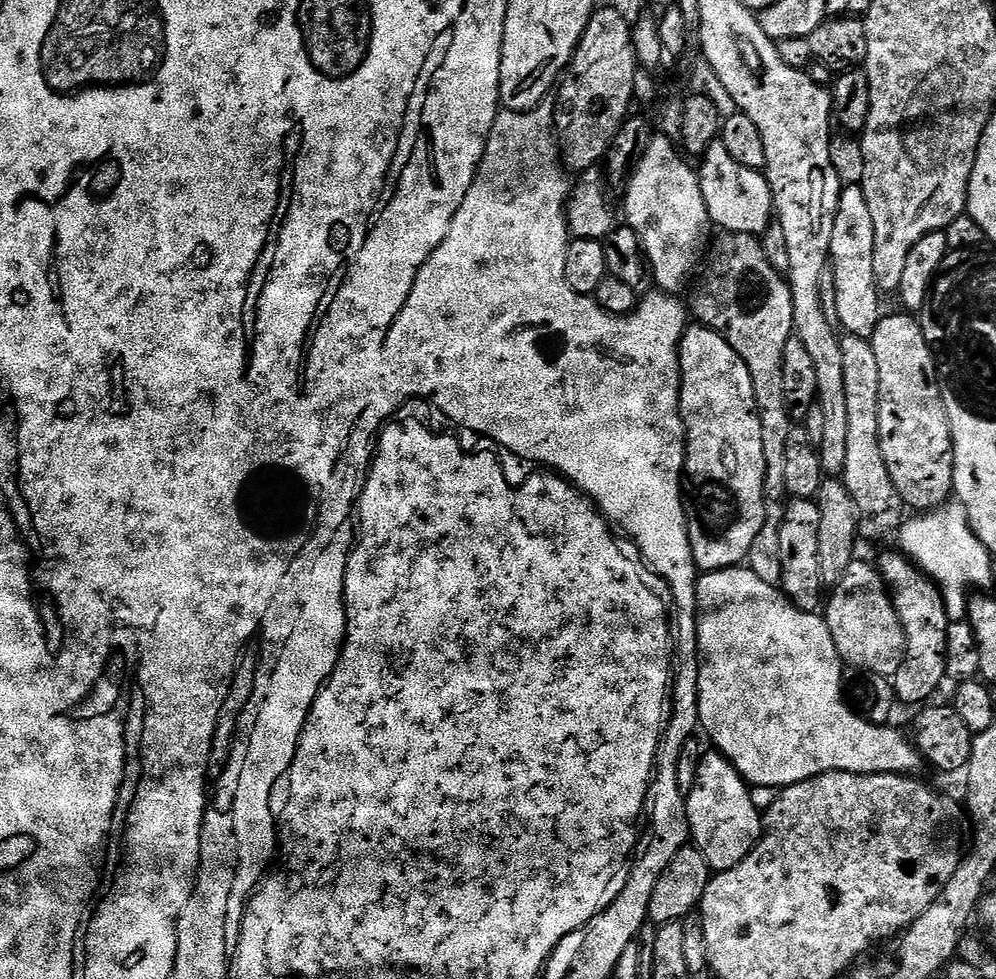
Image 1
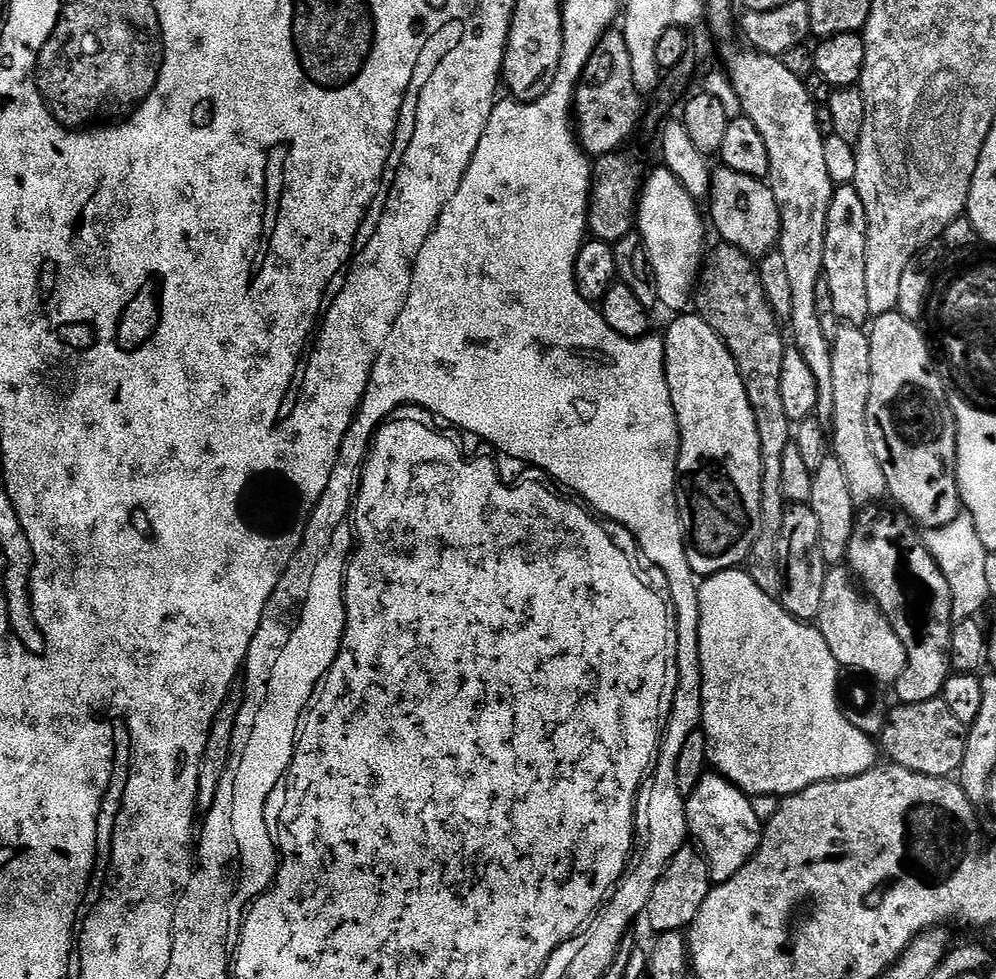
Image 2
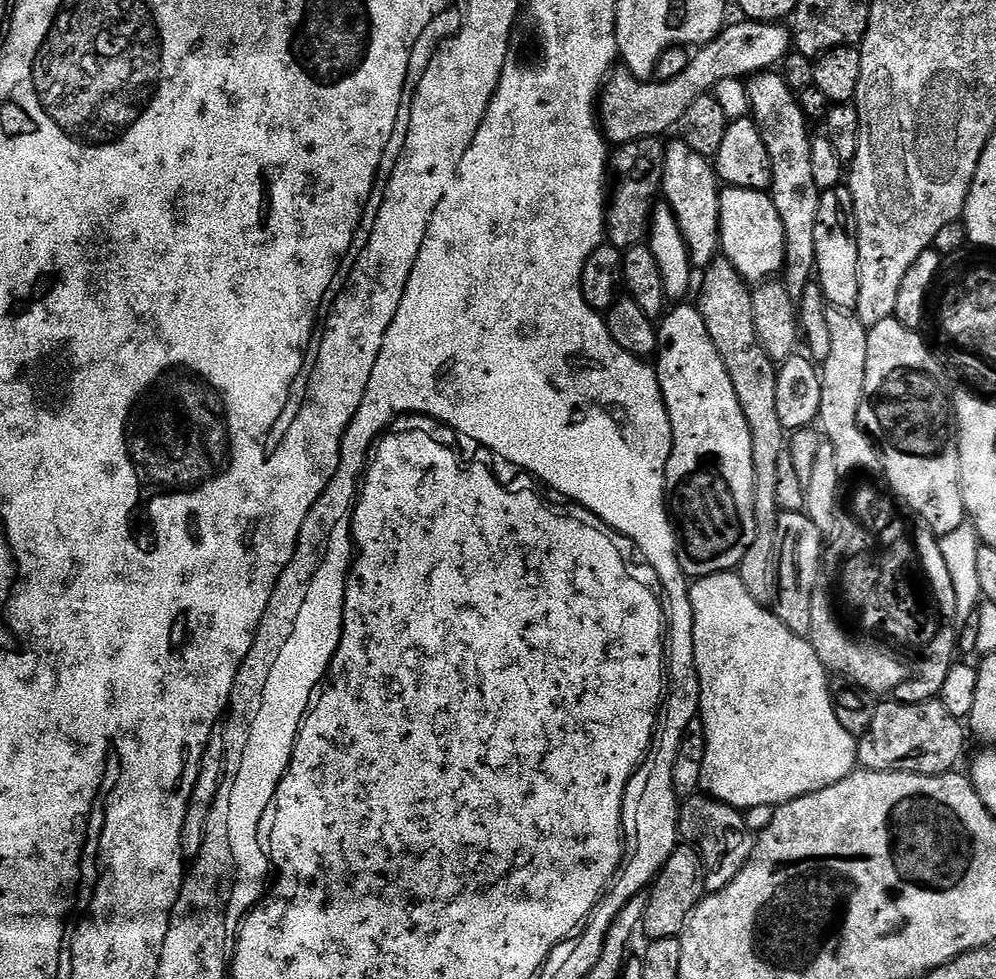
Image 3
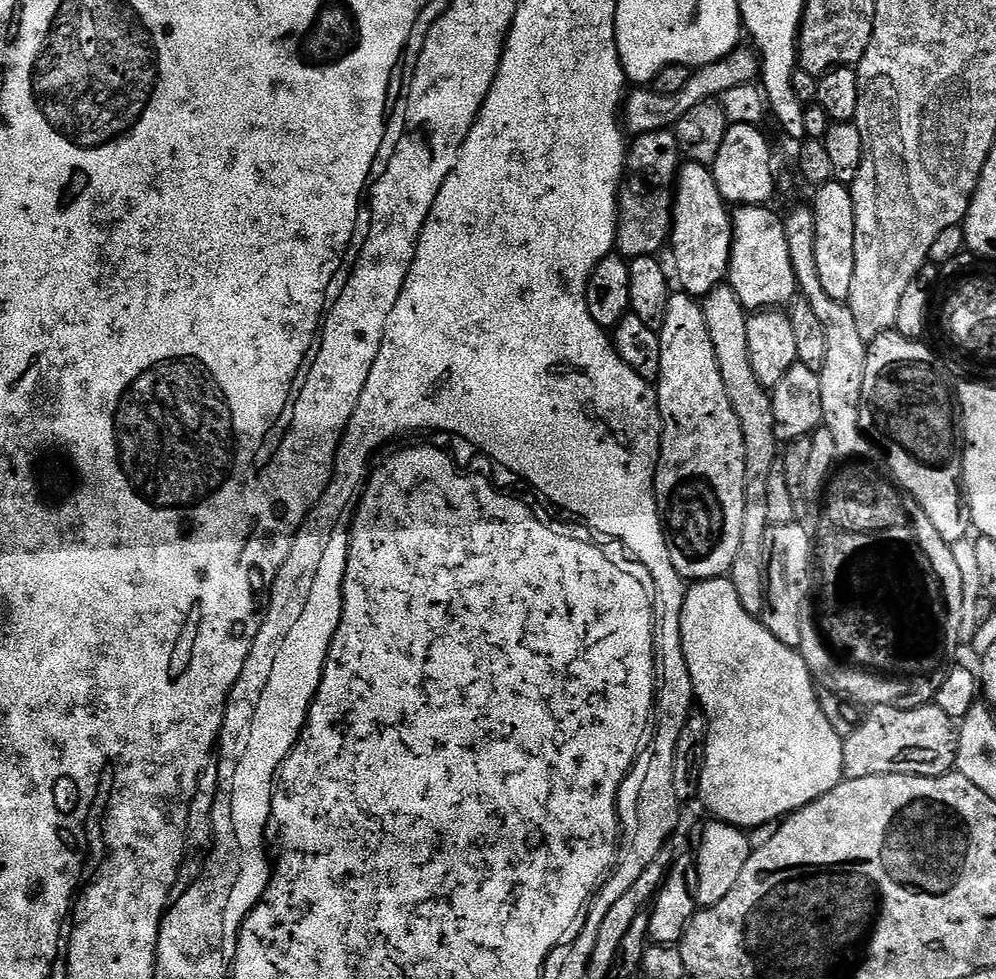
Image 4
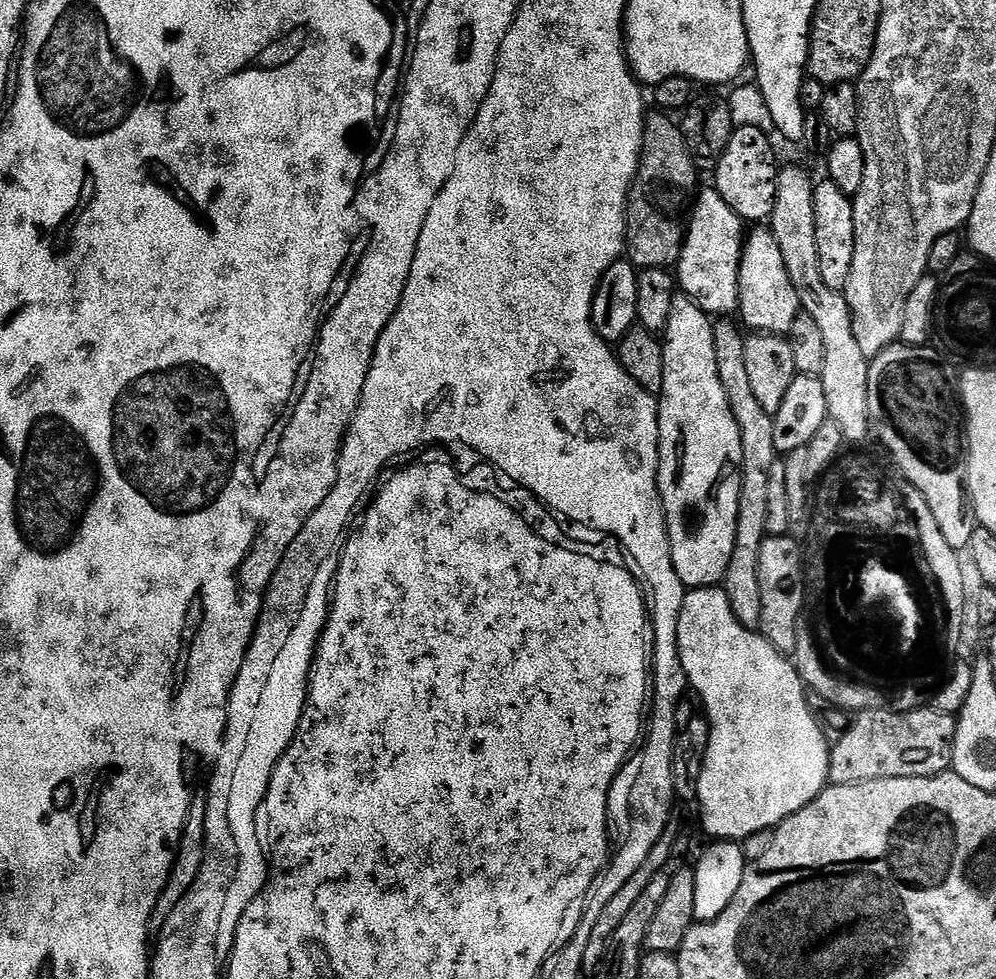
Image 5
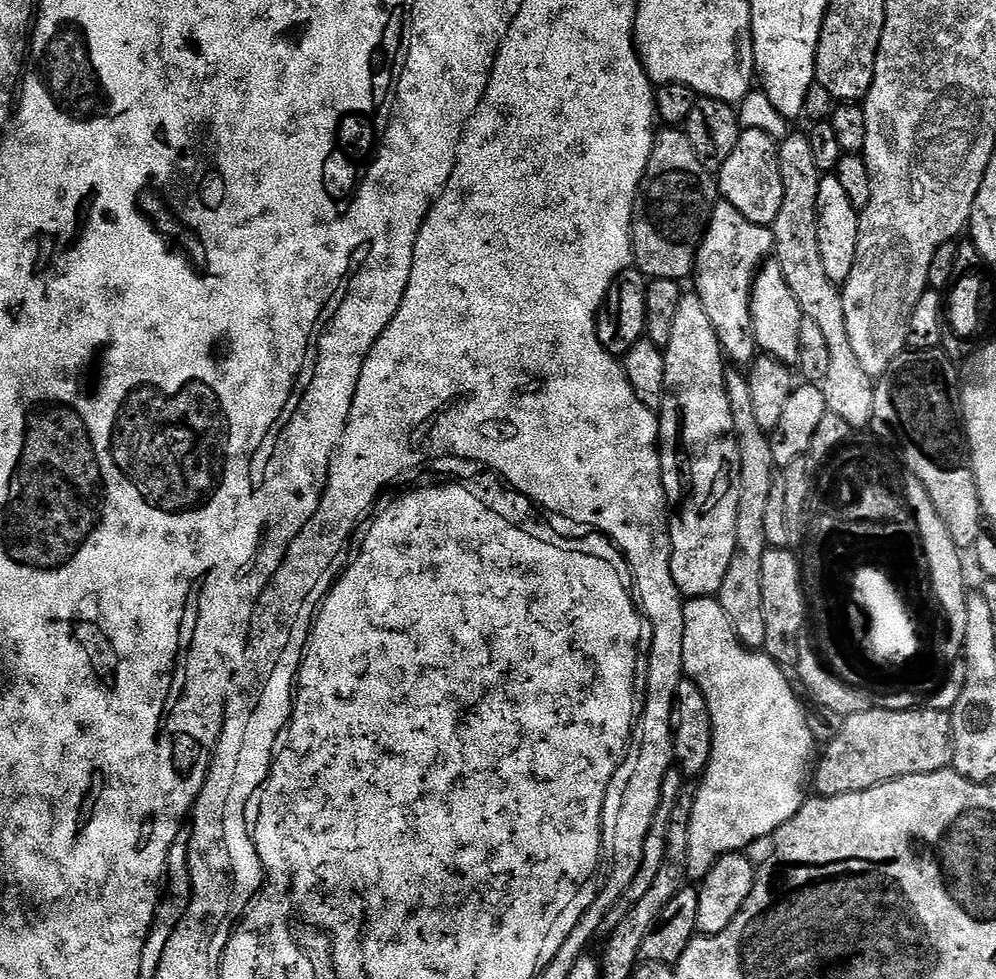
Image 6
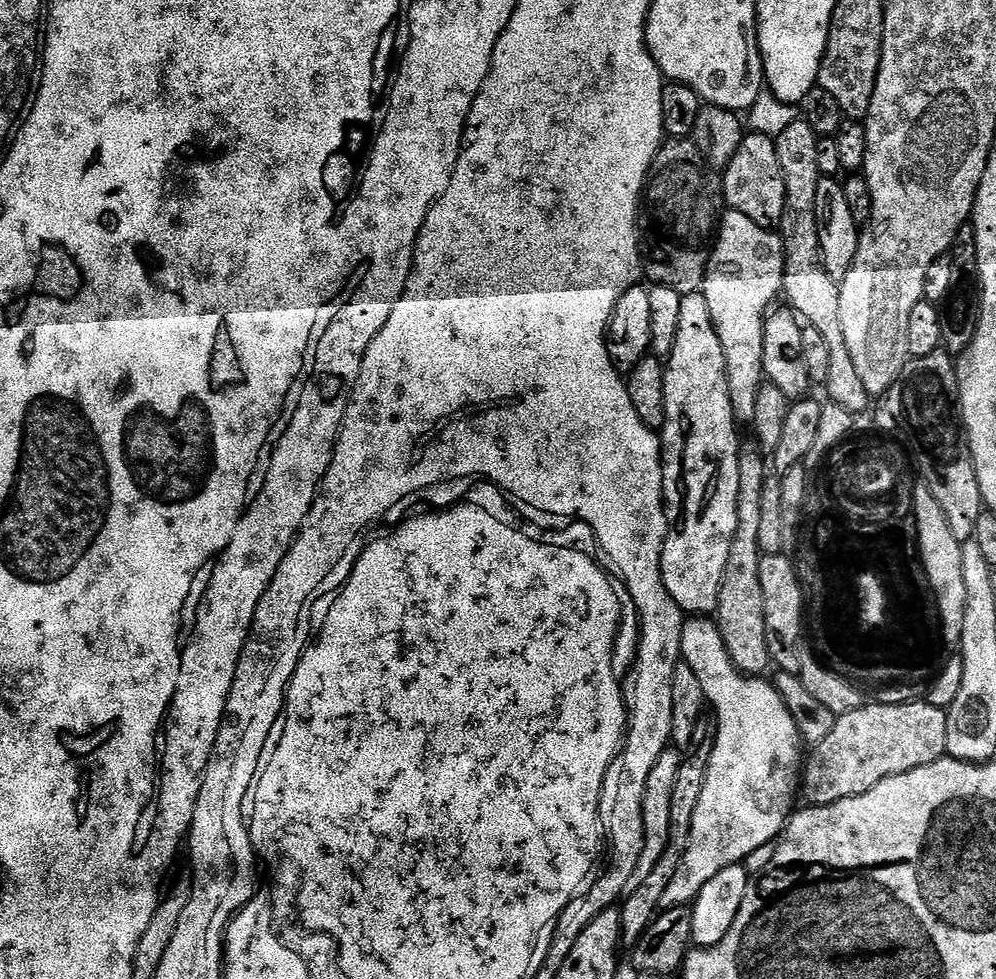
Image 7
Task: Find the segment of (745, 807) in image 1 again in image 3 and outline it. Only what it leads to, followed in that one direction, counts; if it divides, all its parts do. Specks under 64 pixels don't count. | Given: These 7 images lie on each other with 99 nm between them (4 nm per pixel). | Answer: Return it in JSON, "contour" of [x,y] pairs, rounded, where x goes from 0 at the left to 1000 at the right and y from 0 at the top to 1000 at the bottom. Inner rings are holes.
{"contour":[[[700,811],[686,818],[683,823],[683,852],[690,861],[702,870],[707,882],[707,906],[712,912],[722,913],[733,901],[739,899],[740,893],[754,879],[755,870],[761,864],[760,855],[755,854],[751,842],[747,839],[748,830],[742,825],[735,825],[724,817],[717,817],[710,811]]]}

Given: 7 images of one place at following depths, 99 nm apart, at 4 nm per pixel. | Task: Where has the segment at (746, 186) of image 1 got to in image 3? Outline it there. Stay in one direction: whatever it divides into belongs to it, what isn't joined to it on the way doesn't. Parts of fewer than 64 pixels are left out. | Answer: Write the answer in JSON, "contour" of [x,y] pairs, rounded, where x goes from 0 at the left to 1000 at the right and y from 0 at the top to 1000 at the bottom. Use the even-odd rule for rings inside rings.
{"contour":[[[728,191],[723,198],[723,257],[752,288],[774,286],[786,275],[789,251],[785,223],[771,196]]]}

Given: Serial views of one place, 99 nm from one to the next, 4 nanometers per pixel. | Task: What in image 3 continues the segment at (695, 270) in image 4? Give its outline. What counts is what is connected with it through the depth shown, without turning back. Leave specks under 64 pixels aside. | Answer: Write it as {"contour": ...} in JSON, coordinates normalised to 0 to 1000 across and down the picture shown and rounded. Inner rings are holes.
{"contour":[[[685,142],[670,144],[665,204],[674,212],[681,227],[681,235],[685,235],[696,275],[711,274],[723,257],[724,195],[724,186],[719,181],[716,164],[712,160],[701,157],[701,153],[693,153],[693,149],[689,149]]]}

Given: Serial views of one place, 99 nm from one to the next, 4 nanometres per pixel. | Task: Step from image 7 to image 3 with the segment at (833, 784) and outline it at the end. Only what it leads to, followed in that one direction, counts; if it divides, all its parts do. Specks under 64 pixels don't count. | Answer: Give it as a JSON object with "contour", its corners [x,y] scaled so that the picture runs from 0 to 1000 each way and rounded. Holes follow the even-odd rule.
{"contour":[[[899,713],[893,714],[893,719],[888,717],[881,718],[880,728],[878,729],[878,737],[873,740],[873,746],[869,746],[867,752],[862,753],[859,761],[859,778],[860,781],[868,790],[871,791],[907,791],[909,793],[946,793],[957,788],[956,784],[964,776],[964,771],[968,768],[968,752],[970,756],[970,744],[965,736],[958,733],[958,729],[954,729],[954,725],[950,725],[950,721],[944,719],[943,714],[931,715],[925,719],[903,719]]]}

